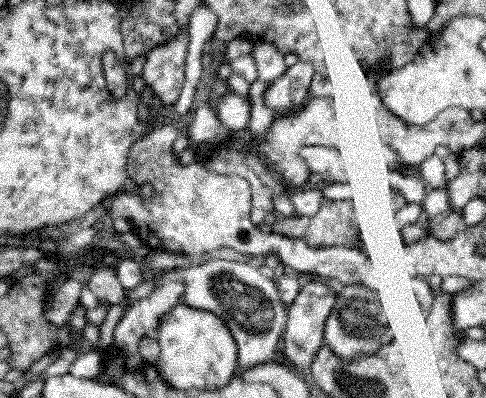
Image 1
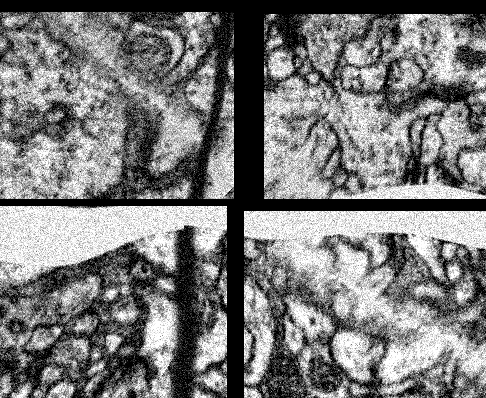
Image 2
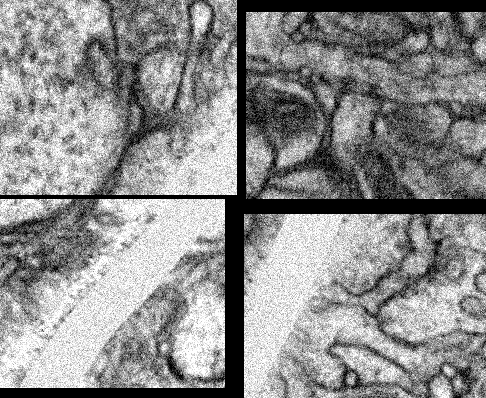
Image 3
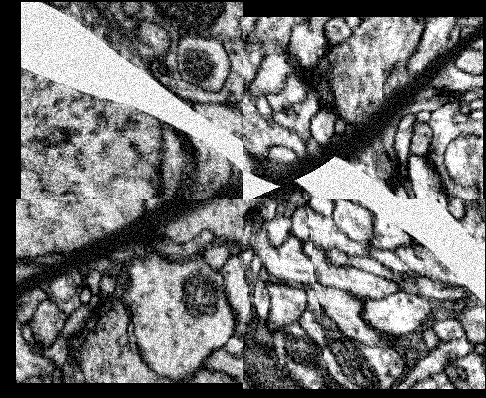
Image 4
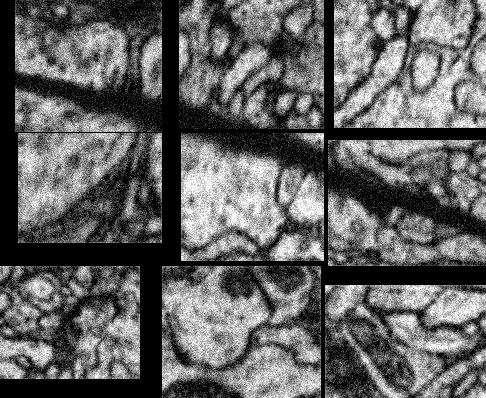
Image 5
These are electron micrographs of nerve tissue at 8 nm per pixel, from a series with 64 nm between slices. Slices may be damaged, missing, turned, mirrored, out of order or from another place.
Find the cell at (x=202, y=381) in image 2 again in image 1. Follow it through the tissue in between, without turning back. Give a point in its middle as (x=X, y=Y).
(x=295, y=393)

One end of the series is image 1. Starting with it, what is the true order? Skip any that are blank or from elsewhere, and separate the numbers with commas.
1, 3, 5, 4, 2

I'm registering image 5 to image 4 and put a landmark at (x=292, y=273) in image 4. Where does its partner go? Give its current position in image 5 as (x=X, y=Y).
(x=357, y=249)

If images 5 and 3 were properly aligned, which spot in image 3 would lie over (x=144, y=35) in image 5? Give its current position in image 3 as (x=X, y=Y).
(x=128, y=7)

